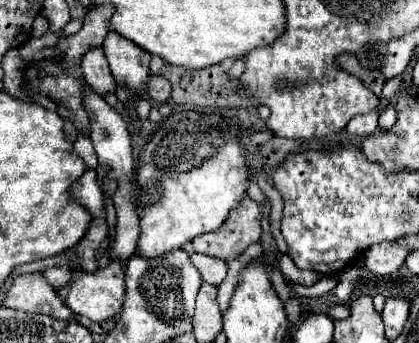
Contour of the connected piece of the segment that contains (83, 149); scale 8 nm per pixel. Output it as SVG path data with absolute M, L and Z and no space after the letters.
M78 133L78 139L76 139L76 143L74 143L74 151L86 161L88 167L98 169L98 159L96 159L96 153L94 153L94 149L92 149L92 143L90 143L88 135Z

